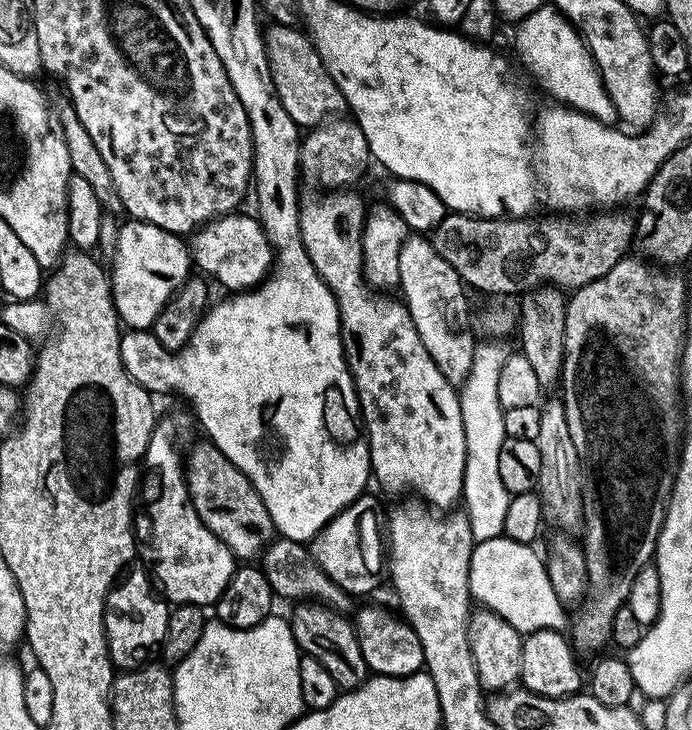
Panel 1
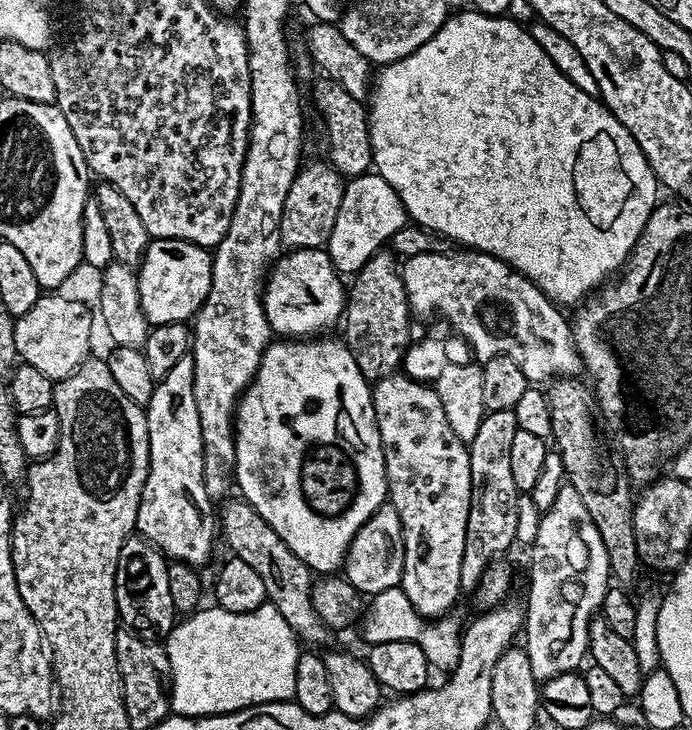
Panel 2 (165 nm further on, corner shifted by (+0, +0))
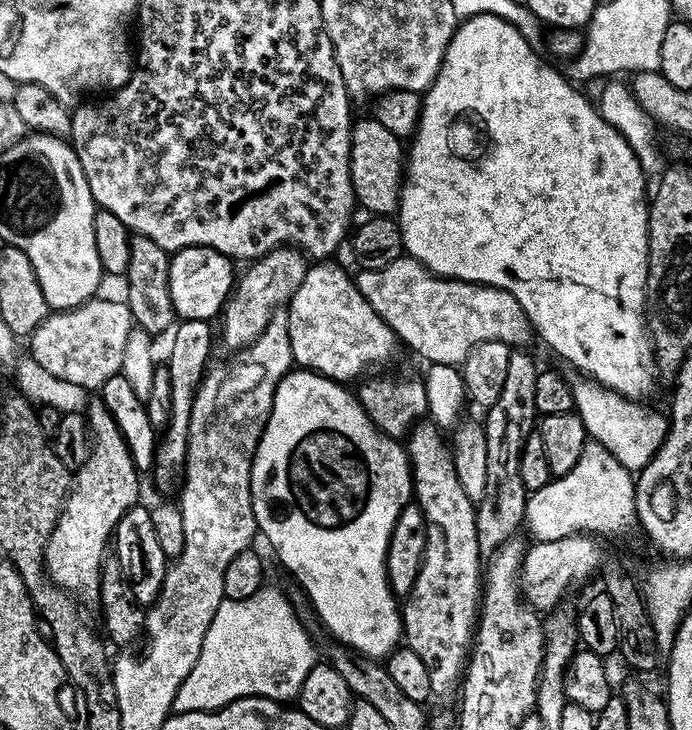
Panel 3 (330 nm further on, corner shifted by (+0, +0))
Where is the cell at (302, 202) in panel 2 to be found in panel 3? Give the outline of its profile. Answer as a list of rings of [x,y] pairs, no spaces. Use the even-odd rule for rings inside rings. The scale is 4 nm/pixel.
[[[277,246],[265,256],[259,257],[247,265],[244,277],[237,279],[234,291],[224,301],[222,315],[219,317],[218,340],[228,350],[239,350],[260,336],[273,313],[283,309],[292,299],[294,290],[306,278],[310,264],[303,252],[295,246]]]

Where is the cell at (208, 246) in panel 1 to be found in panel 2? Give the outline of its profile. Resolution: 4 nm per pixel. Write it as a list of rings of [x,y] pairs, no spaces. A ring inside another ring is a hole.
[[[294,248],[281,255],[267,273],[262,289],[266,322],[273,333],[280,338],[316,338],[327,333],[327,328],[337,327],[346,303],[342,281],[324,248]]]

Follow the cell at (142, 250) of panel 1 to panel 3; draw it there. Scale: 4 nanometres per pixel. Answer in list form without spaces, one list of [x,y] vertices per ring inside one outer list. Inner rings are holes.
[[[179,248],[168,262],[168,286],[172,311],[181,321],[200,319],[211,321],[221,315],[224,301],[234,288],[233,261],[213,248]]]

